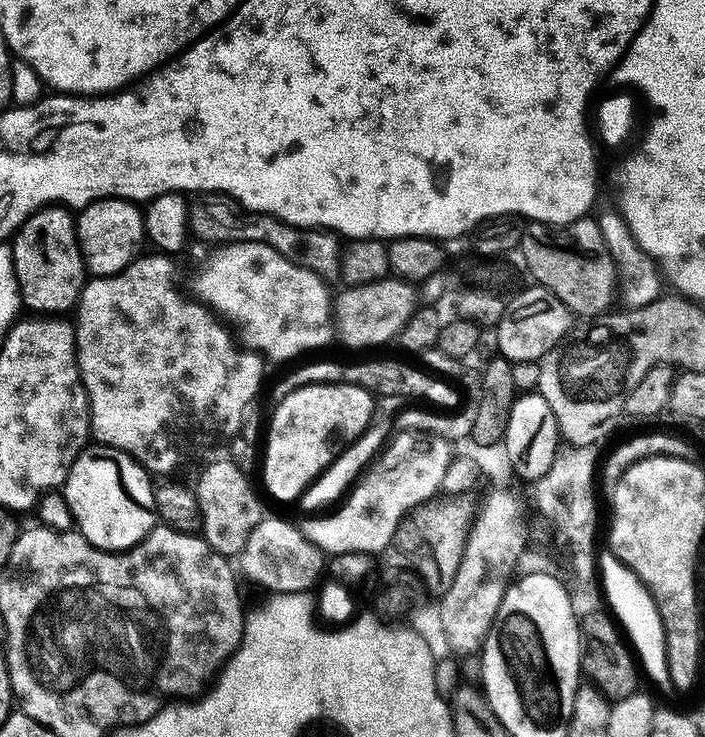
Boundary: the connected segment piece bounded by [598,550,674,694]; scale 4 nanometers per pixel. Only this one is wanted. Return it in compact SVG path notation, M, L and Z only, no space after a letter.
M604 550L598 556L598 578L607 607L611 610L616 622L621 626L629 645L637 656L641 669L666 694L673 693L670 682L668 663L665 652L665 628L661 615L648 592L648 588L636 574L625 566L610 550Z

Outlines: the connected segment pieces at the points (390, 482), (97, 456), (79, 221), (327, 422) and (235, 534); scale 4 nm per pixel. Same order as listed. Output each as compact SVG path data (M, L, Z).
M411 430L397 431L387 447L368 465L355 487L343 497L333 516L316 514L303 522L306 538L332 556L351 552L376 554L382 551L388 543L391 545L395 541L396 531L404 518L441 491L447 467L454 457L452 448L453 441L447 436Z
M85 448L74 466L70 466L62 494L70 506L75 527L103 552L124 552L132 548L158 524L153 477L133 456L117 448Z
M96 200L84 208L79 209L76 221L76 237L80 243L80 253L84 256L84 267L92 276L113 276L131 264L141 255L140 243L145 243L144 214L131 200Z
M307 384L294 390L294 394L279 400L275 407L272 421L269 424L267 421L266 424L266 443L262 448L264 484L274 499L296 502L304 495L305 490L344 453L344 450L368 429L368 425L372 423L374 397L371 392L353 384Z
M224 458L210 461L194 483L198 506L202 510L200 532L204 541L218 554L229 558L239 557L254 528L266 517L264 504L248 480L251 480L249 473L238 470L231 458Z

